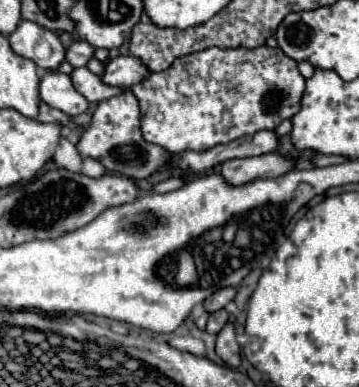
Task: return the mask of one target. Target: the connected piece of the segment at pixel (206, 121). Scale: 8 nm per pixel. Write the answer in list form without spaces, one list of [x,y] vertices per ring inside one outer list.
[[[267,45],[247,49],[219,49],[209,47],[191,55],[183,55],[173,61],[167,71],[149,73],[143,81],[131,87],[131,93],[141,105],[141,131],[149,143],[165,147],[169,153],[183,151],[207,151],[219,143],[231,143],[243,135],[253,135],[261,129],[275,129],[281,121],[291,119],[303,97],[305,79],[297,69],[297,61],[283,55],[281,49],[271,49]]]

